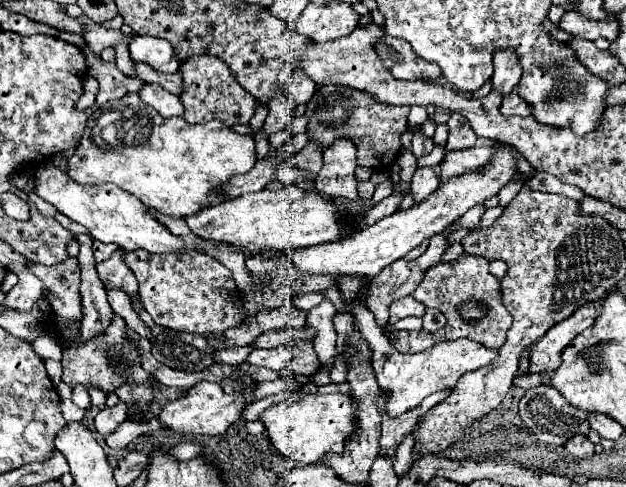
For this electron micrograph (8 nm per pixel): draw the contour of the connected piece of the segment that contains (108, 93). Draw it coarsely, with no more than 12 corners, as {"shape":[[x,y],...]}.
{"shape":[[86,45],[82,55],[88,75],[96,77],[98,107],[140,91],[138,77],[126,77],[114,63],[96,57]]}

